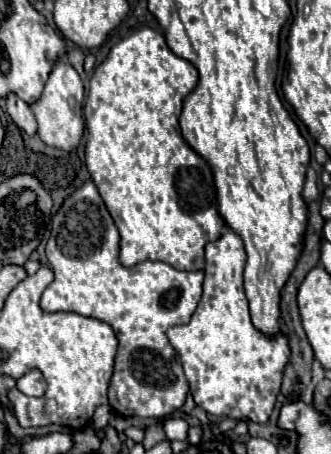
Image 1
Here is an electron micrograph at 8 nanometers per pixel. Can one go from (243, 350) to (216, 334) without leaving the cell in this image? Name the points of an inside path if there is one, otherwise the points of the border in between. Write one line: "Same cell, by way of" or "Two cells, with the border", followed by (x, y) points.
Same cell, by way of (231, 344)

